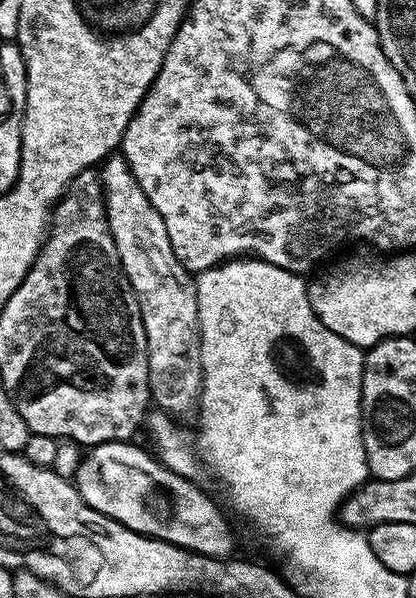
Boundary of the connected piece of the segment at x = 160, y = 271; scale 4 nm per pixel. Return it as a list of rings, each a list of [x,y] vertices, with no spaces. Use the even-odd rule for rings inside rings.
[[[112,153],[103,160],[101,164],[101,178],[103,181],[103,204],[107,207],[107,220],[109,221],[109,229],[113,233],[113,241],[117,245],[117,257],[121,257],[123,272],[133,289],[133,293],[137,297],[137,305],[141,309],[141,321],[143,322],[145,337],[147,338],[149,389],[151,390],[152,404],[156,408],[159,406],[163,410],[160,412],[166,413],[171,417],[176,417],[175,415],[187,415],[191,410],[194,412],[200,406],[203,389],[203,353],[199,341],[199,298],[197,297],[197,289],[195,288],[196,276],[192,272],[186,271],[181,265],[181,261],[177,261],[177,257],[173,253],[173,245],[169,245],[169,233],[165,229],[165,221],[161,221],[161,213],[157,213],[157,209],[153,209],[153,205],[149,205],[149,197],[145,197],[141,185],[137,185],[137,181],[131,172],[131,166],[127,164],[122,154]]]

